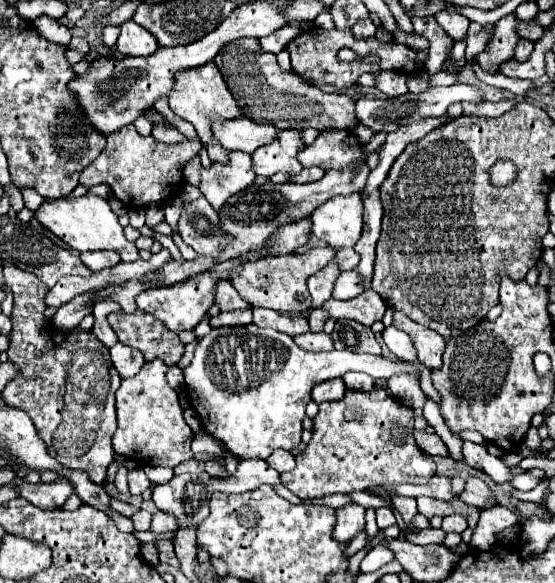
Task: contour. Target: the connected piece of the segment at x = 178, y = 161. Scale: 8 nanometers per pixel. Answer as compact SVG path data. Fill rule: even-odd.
M134 124L112 132L112 136L108 136L106 140L108 142L102 154L80 174L80 184L84 184L86 188L108 184L114 196L122 200L124 206L130 210L144 208L150 202L162 202L164 198L168 202L170 190L172 190L172 196L176 194L176 190L180 190L184 162L198 156L200 152L198 140L186 140L182 144L170 146L154 140L152 136L146 136L146 138L140 136Z

